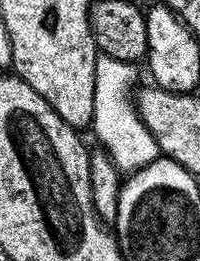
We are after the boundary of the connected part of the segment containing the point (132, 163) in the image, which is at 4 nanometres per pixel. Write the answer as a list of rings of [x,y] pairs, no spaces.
[[[104,57],[96,62],[96,86],[94,87],[94,115],[90,126],[91,132],[96,132],[99,144],[105,153],[110,155],[110,159],[120,170],[121,174],[127,175],[135,173],[137,169],[149,165],[161,156],[159,147],[155,143],[154,135],[144,126],[142,119],[139,117],[136,106],[133,101],[134,88],[132,84],[136,81],[135,64],[127,61],[115,61],[113,57]]]

